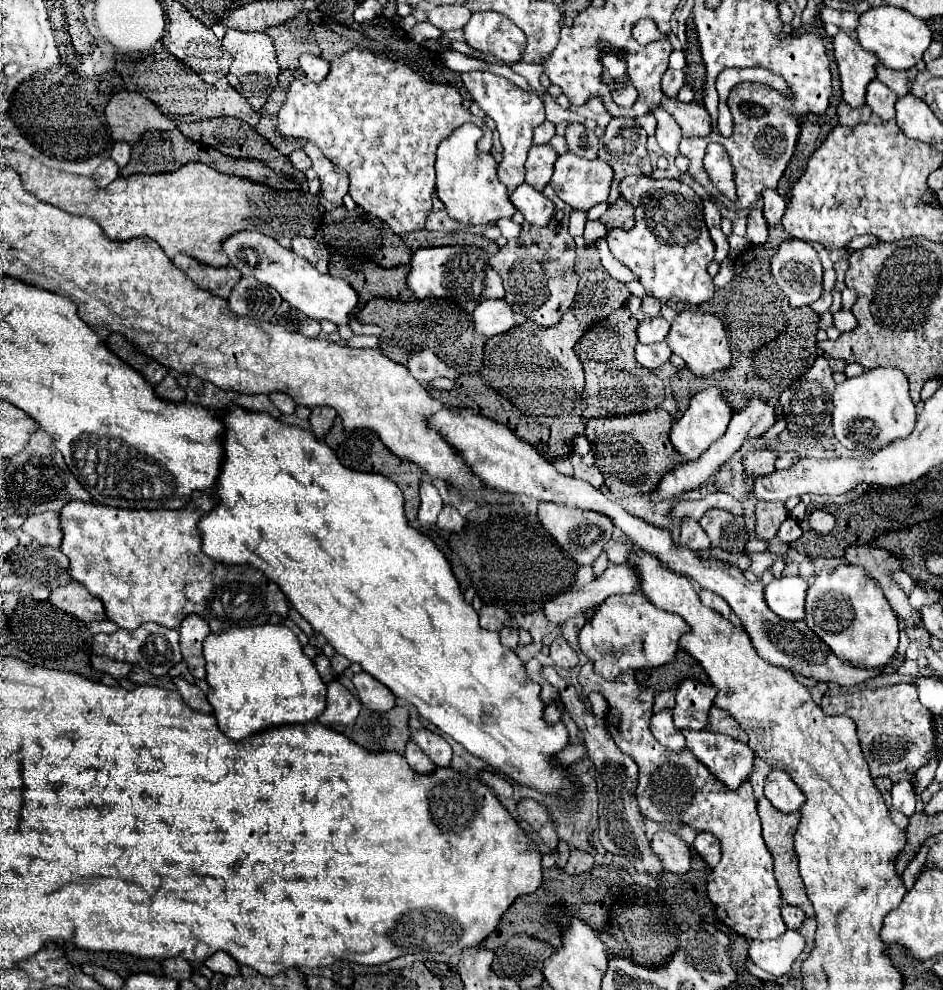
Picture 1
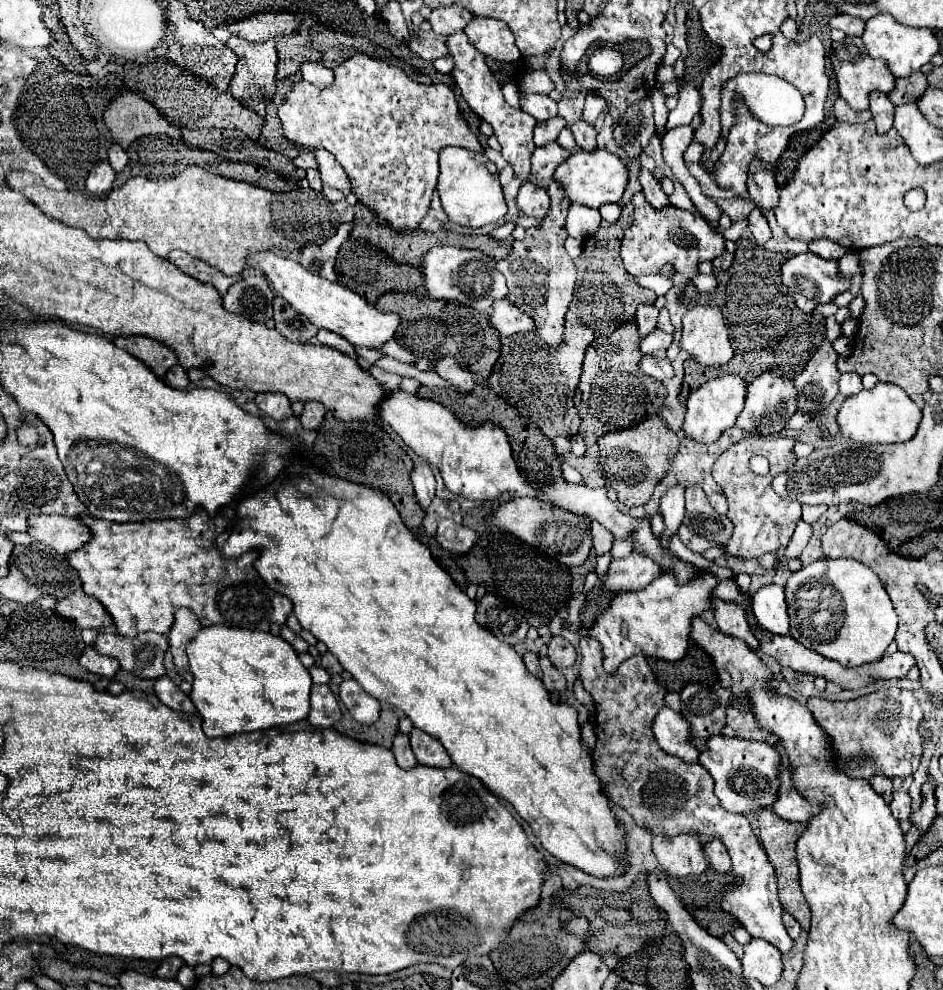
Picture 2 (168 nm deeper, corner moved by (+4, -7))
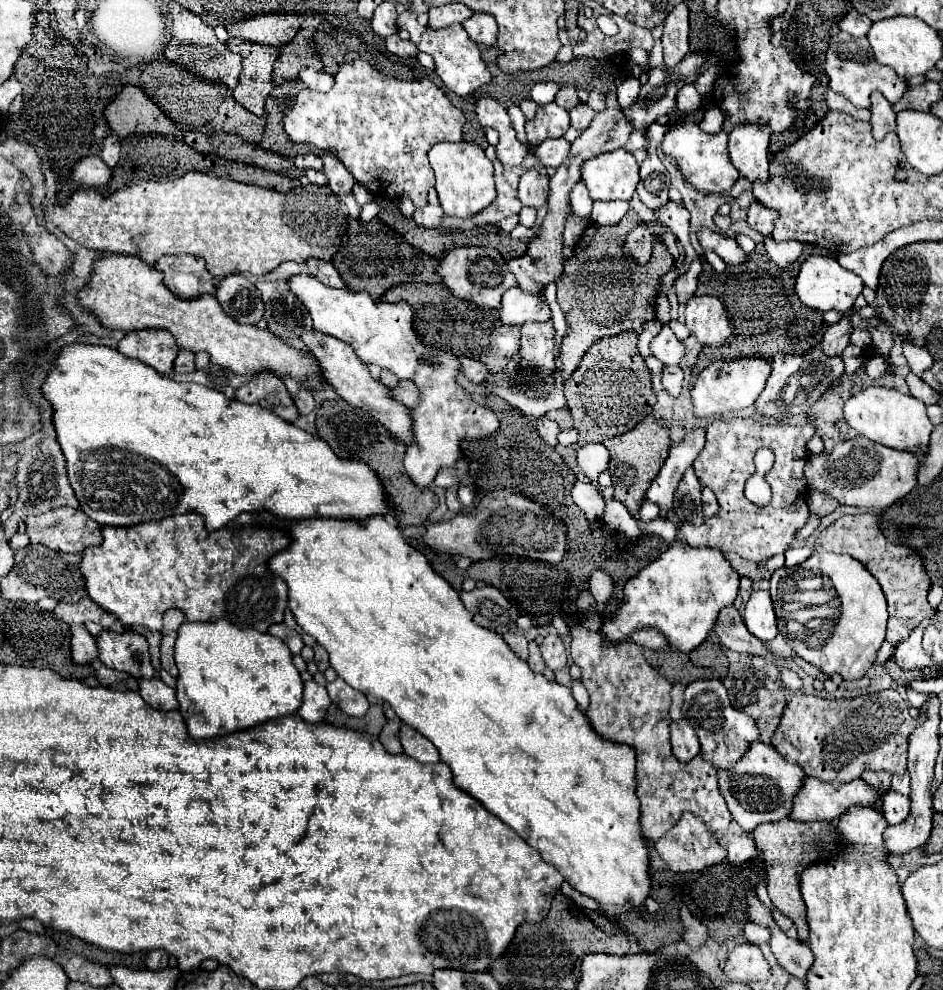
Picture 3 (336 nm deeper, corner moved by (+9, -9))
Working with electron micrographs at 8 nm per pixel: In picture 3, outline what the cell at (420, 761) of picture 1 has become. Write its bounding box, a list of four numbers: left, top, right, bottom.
[380,721,404,755]

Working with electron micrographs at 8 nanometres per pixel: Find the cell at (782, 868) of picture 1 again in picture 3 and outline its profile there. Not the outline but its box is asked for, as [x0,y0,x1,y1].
[754,817,836,941]

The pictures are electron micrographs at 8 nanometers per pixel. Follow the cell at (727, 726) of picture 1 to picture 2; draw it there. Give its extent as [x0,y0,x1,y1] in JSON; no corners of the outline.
[723,695,775,745]

